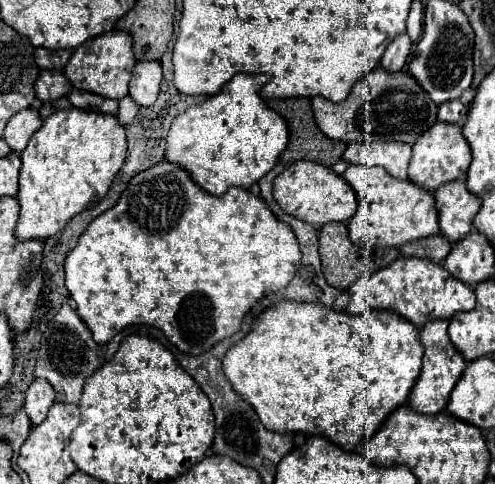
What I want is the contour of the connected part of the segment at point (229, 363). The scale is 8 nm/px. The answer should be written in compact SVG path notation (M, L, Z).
M280 301L274 307L260 313L252 325L252 331L240 343L232 345L226 351L226 357L222 361L224 375L232 383L232 389L254 407L254 411L258 413L264 427L272 429L274 433L322 435L328 441L342 447L344 451L352 451L360 443L368 441L368 437L372 437L372 433L376 433L376 429L380 429L380 423L384 423L388 419L388 413L394 413L400 405L406 403L408 393L410 393L416 377L420 375L420 365L422 365L422 347L420 347L420 339L418 339L418 327L408 323L406 319L398 317L396 313L392 313L392 311L370 311L370 313L362 313L362 315L348 315L346 311L334 311L334 309L326 309L322 305L294 303L294 301Z

